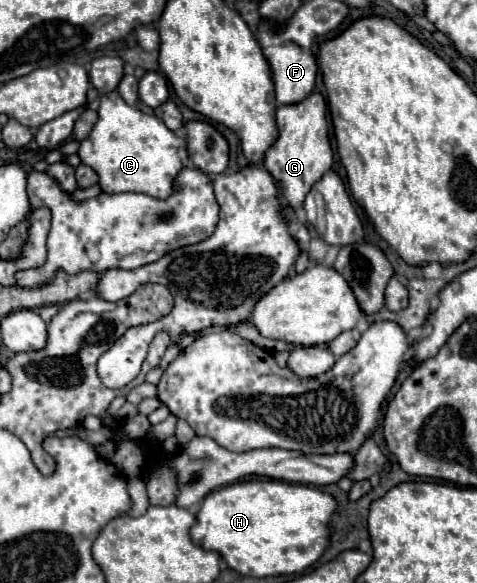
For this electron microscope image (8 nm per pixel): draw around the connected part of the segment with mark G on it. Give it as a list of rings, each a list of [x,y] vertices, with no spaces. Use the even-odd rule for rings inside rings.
[[[314,92],[298,104],[280,106],[276,110],[276,128],[278,136],[264,154],[264,168],[278,182],[280,198],[292,210],[296,210],[302,206],[308,190],[332,168],[332,146],[328,138],[326,102],[322,94]]]

